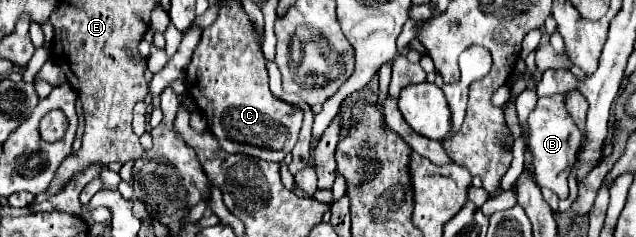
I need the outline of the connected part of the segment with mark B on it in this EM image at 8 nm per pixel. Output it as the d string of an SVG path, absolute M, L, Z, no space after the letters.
M556 94L548 98L538 98L536 108L528 116L528 150L534 158L534 178L540 188L550 188L558 198L568 196L568 174L576 164L576 152L582 144L582 132L576 128L572 116L566 112L566 96Z

